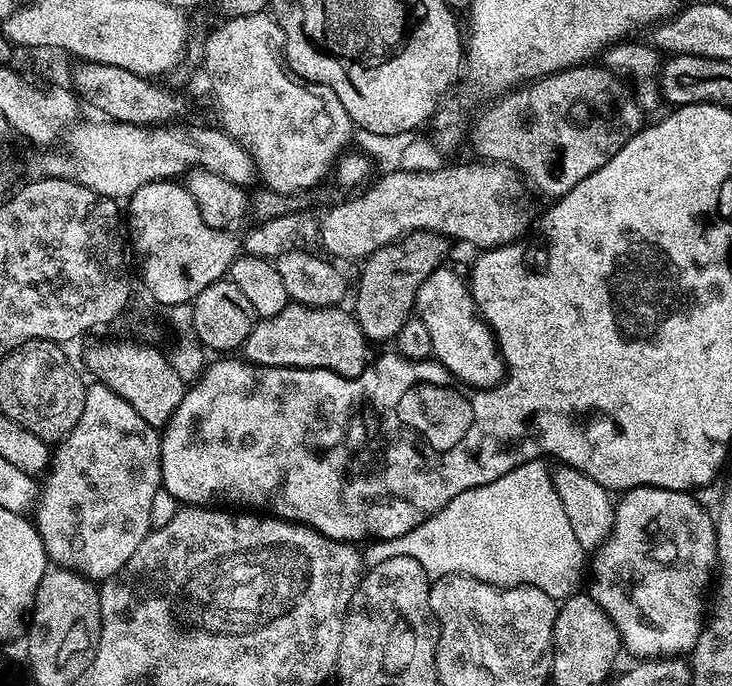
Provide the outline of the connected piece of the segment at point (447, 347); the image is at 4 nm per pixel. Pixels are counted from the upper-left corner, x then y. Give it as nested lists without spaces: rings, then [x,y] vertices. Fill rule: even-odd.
[[[442,266],[422,282],[416,295],[418,319],[430,330],[432,356],[452,373],[461,385],[494,388],[506,375],[496,337],[477,308],[471,287],[448,266]]]

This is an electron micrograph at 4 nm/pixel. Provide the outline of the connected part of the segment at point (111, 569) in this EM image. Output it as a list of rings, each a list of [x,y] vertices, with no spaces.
[[[99,382],[89,383],[87,390],[86,402],[82,406],[82,418],[78,418],[78,426],[74,426],[74,430],[70,430],[70,434],[59,441],[51,453],[50,463],[46,468],[46,475],[43,477],[43,480],[45,479],[44,484],[42,480],[38,488],[38,495],[34,501],[34,512],[36,510],[34,523],[36,525],[36,533],[40,535],[44,543],[44,549],[49,561],[55,567],[68,568],[69,571],[76,572],[80,576],[87,576],[93,582],[103,582],[108,577],[113,576],[118,570],[122,570],[122,566],[126,566],[130,554],[134,554],[134,550],[138,550],[138,546],[142,546],[142,542],[148,537],[149,532],[154,527],[152,507],[156,504],[156,491],[159,493],[162,488],[160,483],[161,433],[157,429],[152,428],[146,422],[146,418],[142,418],[142,414],[138,414],[138,410],[134,410],[134,406],[130,406],[130,402],[118,398],[118,394],[114,394],[114,390],[110,390],[104,384]]]

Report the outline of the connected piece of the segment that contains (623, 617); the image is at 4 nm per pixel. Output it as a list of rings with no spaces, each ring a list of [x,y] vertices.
[[[630,488],[623,493],[621,500],[617,499],[612,514],[612,530],[605,537],[604,541],[590,556],[590,576],[592,572],[592,589],[590,595],[598,606],[612,620],[612,625],[620,635],[620,643],[625,653],[636,656],[632,658],[680,658],[691,653],[692,647],[698,642],[700,633],[706,627],[706,604],[704,608],[704,595],[708,592],[708,583],[713,583],[714,569],[716,562],[716,525],[710,512],[707,512],[698,501],[695,495],[688,492],[675,492],[665,488]]]

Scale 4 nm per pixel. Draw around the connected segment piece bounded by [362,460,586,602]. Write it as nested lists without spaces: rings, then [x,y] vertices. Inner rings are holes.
[[[531,460],[502,478],[494,478],[486,486],[478,486],[458,494],[446,507],[430,519],[423,520],[414,530],[393,540],[377,540],[363,549],[362,556],[369,565],[386,562],[386,558],[409,556],[424,567],[429,577],[472,576],[497,588],[527,586],[546,590],[558,602],[563,602],[577,591],[580,575],[586,572],[586,550],[574,538],[574,529],[562,510],[562,502],[552,485],[552,475],[540,460]]]

